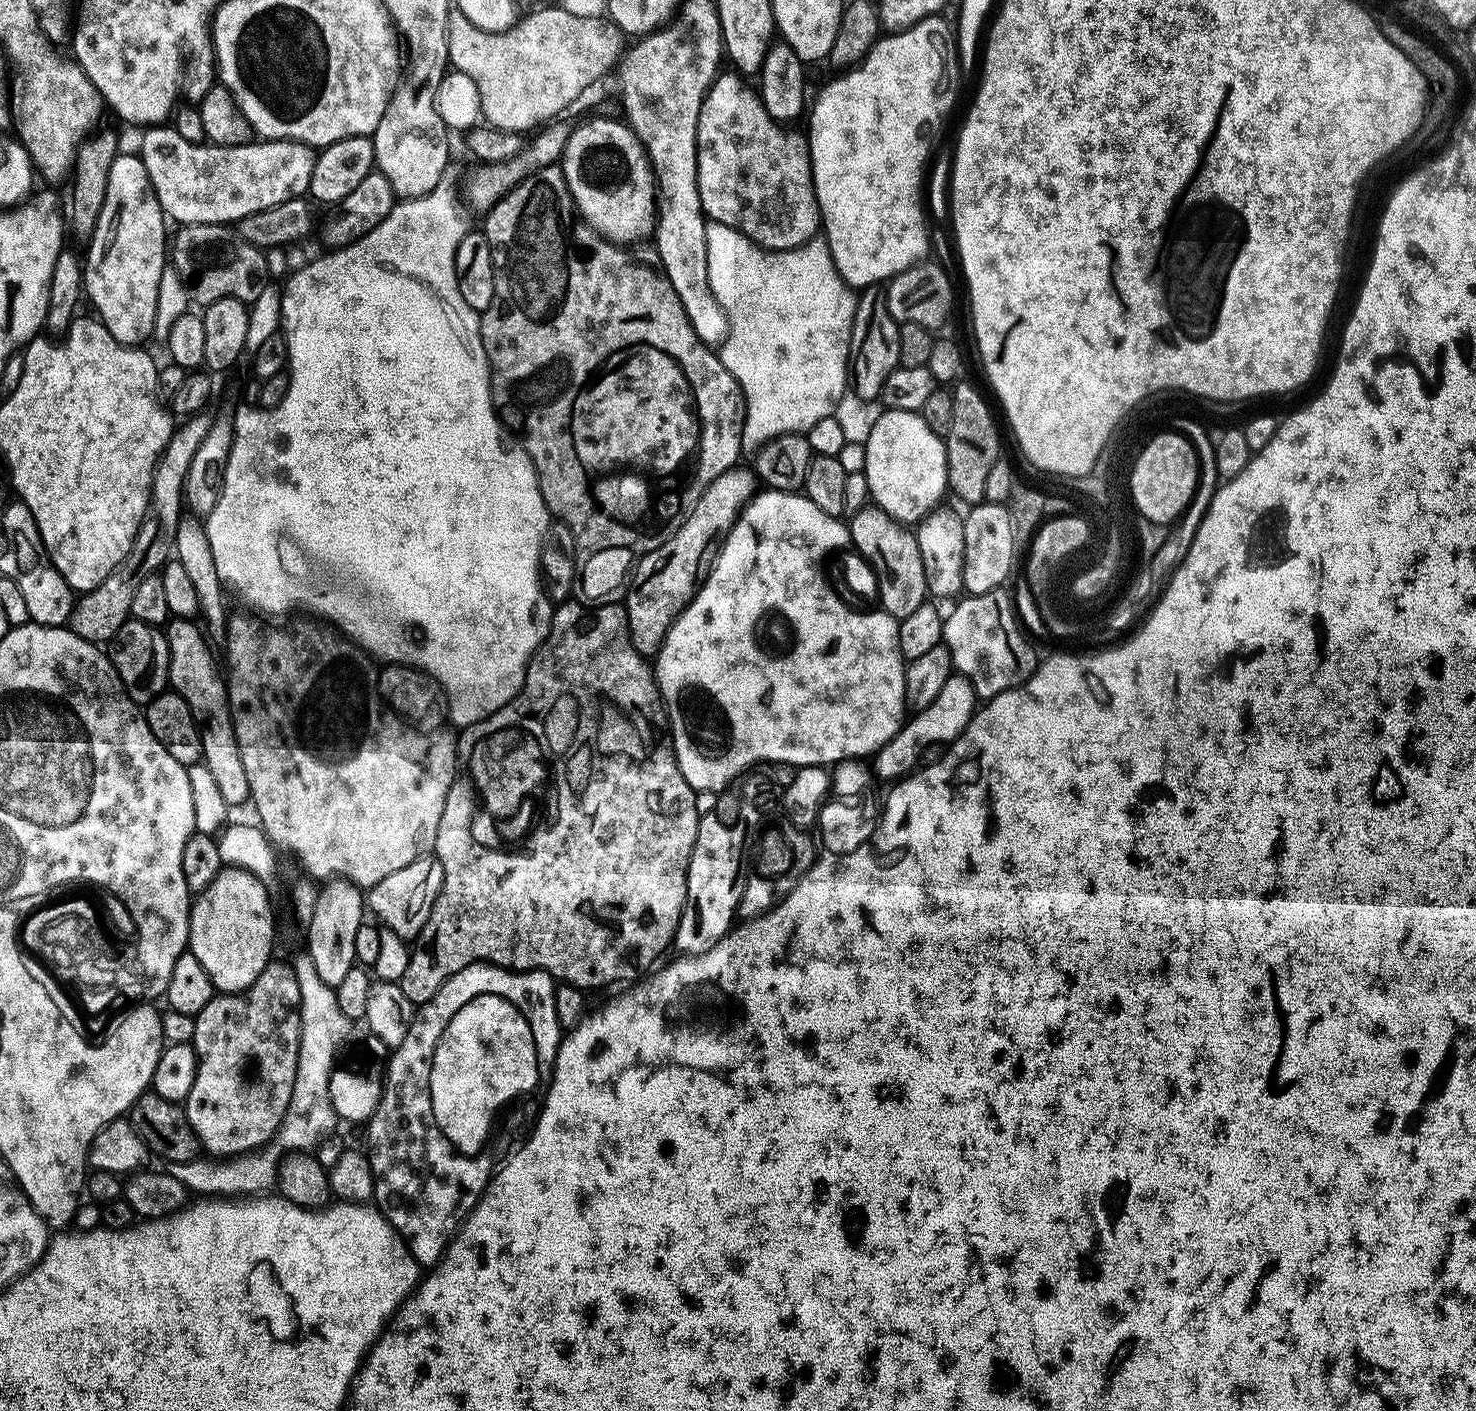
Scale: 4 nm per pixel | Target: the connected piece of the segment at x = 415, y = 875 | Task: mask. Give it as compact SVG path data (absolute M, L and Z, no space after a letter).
M425 854L418 857L410 866L402 866L402 870L394 870L394 874L386 874L382 882L367 889L367 907L380 918L379 923L389 928L405 942L415 941L426 926L426 918L430 918L430 910L440 893L444 871L439 860Z

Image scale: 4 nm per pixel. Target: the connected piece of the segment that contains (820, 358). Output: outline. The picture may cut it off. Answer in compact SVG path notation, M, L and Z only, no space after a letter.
M708 222L705 223L704 229L706 230L705 256L708 266L708 286L728 320L728 335L719 345L718 355L726 366L726 370L730 370L730 374L740 383L740 388L744 391L744 428L740 431L741 449L759 450L779 436L807 433L808 428L814 426L814 422L833 415L834 409L832 407L843 398L844 388L846 392L849 387L848 347L856 313L857 293L840 277L840 271L837 270L834 258L828 249L828 241L823 238L810 239L805 244L785 252L770 252L767 248L761 248L759 244L752 243L751 240L746 239L738 230L734 230L730 226Z

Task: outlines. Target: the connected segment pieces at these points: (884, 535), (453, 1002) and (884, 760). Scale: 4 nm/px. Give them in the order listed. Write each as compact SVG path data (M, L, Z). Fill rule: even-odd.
M860 508L850 519L850 543L864 557L876 574L880 607L895 620L902 621L906 614L918 610L929 595L926 574L922 570L922 550L918 550L916 533L881 508Z
M471 964L458 974L454 974L434 994L432 1000L419 1005L415 1009L412 1025L406 1030L406 1036L397 1048L391 1049L388 1060L388 1069L382 1072L382 1087L380 1089L380 1101L374 1110L374 1114L366 1121L368 1128L368 1148L366 1155L372 1167L374 1178L374 1204L380 1213L387 1218L396 1235L401 1236L404 1245L410 1250L410 1254L416 1263L421 1266L435 1266L440 1263L448 1241L452 1239L457 1227L456 1211L460 1203L465 1200L468 1206L475 1205L476 1201L484 1194L489 1180L494 1172L492 1166L484 1158L474 1159L464 1157L455 1151L451 1144L444 1144L440 1140L440 1132L436 1132L436 1124L432 1124L432 1108L428 1103L428 1073L430 1064L434 1060L434 1047L436 1036L440 1035L445 1020L452 1012L461 1009L469 996L473 994L502 994L514 1002L516 1010L525 1015L526 1022L533 1026L539 1024L558 1025L558 1014L554 1014L554 990L556 984L549 972L517 972L511 968L498 968L495 964Z
M954 674L946 682L946 686L942 686L942 691L938 693L938 698L934 698L934 702L930 702L930 706L919 709L915 713L916 716L907 721L897 732L895 738L890 742L886 742L875 753L874 772L877 777L880 776L887 782L896 782L905 774L911 773L917 767L920 759L920 752L932 743L942 743L945 746L958 739L966 730L966 726L971 722L973 716L978 711L978 697L974 686L965 676Z

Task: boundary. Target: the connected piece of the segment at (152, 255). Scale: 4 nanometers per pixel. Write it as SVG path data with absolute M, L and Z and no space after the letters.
M117 155L112 164L112 173L106 182L106 202L102 202L102 214L98 214L98 226L92 240L86 245L88 257L82 260L84 273L83 291L92 299L96 307L95 315L100 323L110 330L110 334L125 346L140 346L148 335L153 335L156 326L158 306L158 282L166 266L166 240L164 244L164 224L166 217L151 184L141 173L144 163L139 155Z

